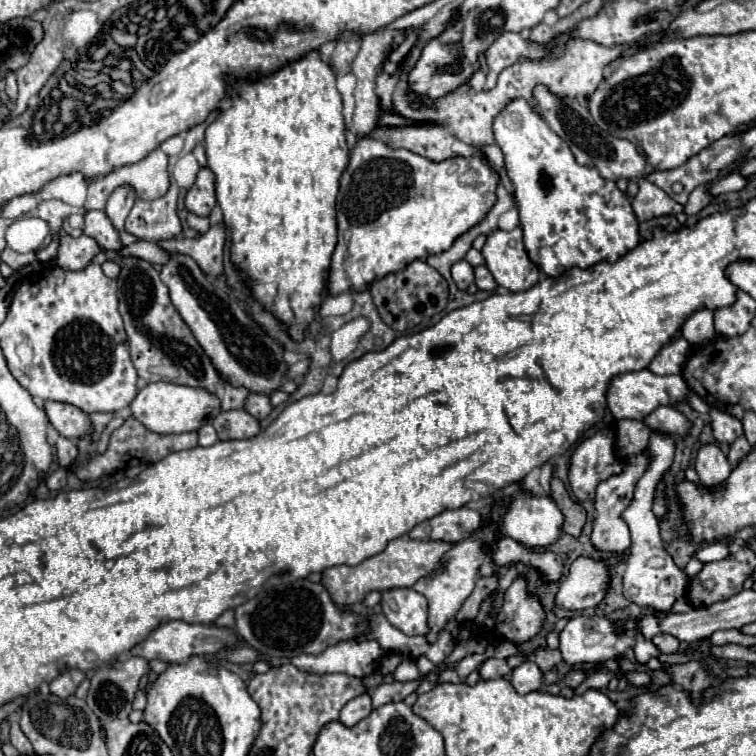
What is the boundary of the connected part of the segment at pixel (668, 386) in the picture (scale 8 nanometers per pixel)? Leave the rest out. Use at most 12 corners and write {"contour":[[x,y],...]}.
{"contour":[[650,369],[612,379],[608,409],[642,421],[684,401],[682,375]]}

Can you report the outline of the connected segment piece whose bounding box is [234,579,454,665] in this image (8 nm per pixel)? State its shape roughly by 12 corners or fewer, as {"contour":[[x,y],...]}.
{"contour":[[322,583],[274,585],[236,607],[238,635],[276,661],[374,639],[384,653],[434,665],[430,645],[382,613],[340,609]]}

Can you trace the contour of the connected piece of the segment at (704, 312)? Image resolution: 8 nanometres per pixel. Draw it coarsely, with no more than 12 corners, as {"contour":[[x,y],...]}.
{"contour":[[698,309],[684,323],[690,345],[714,341],[712,311]]}

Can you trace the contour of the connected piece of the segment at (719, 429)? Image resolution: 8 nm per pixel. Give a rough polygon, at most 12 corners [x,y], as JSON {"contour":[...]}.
{"contour":[[712,409],[716,441],[734,443],[742,435],[742,421]]}

